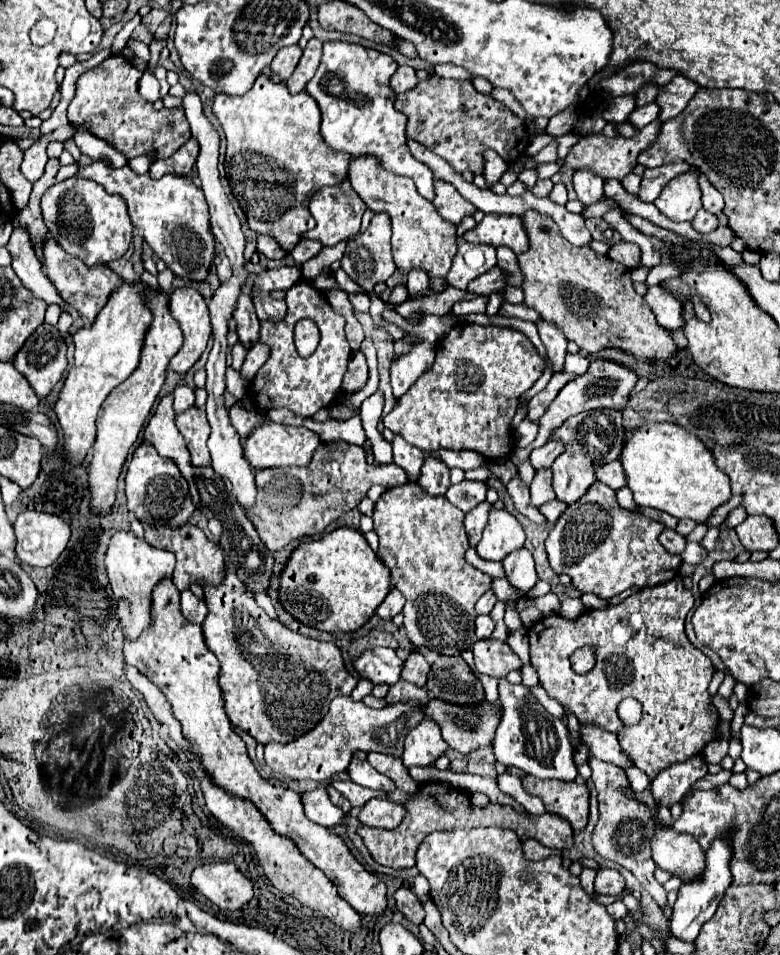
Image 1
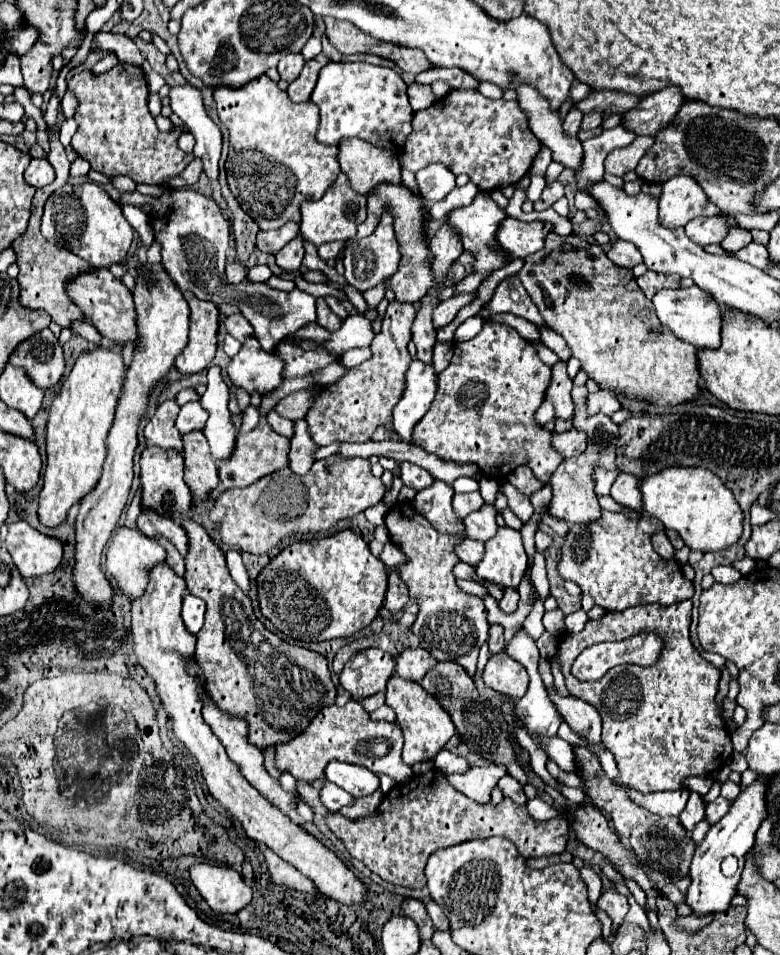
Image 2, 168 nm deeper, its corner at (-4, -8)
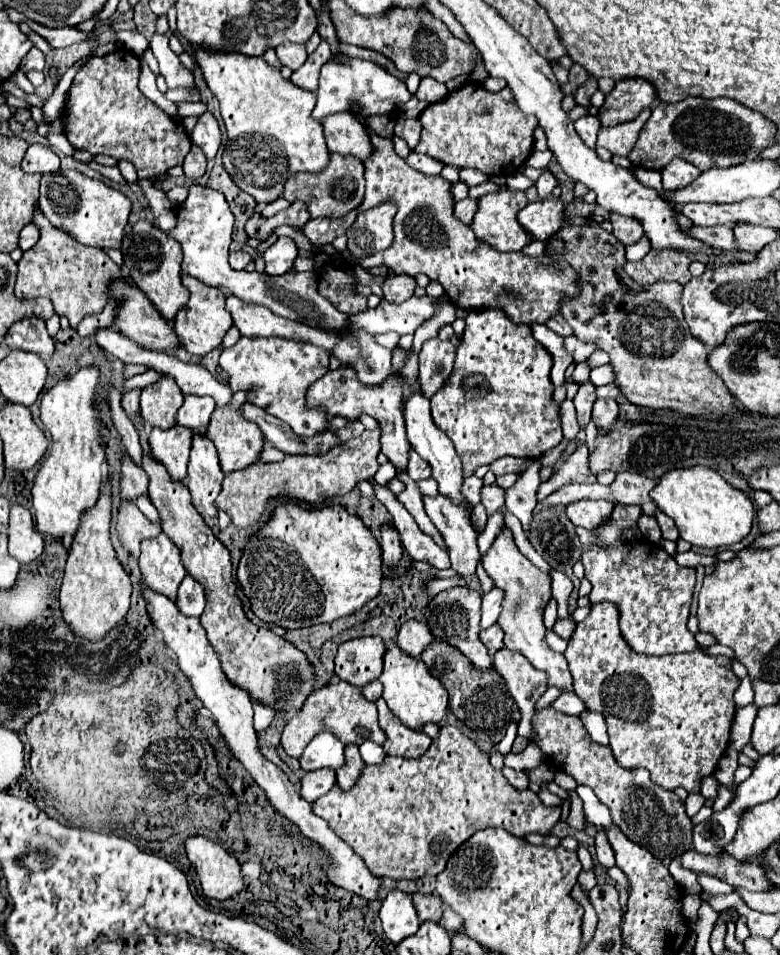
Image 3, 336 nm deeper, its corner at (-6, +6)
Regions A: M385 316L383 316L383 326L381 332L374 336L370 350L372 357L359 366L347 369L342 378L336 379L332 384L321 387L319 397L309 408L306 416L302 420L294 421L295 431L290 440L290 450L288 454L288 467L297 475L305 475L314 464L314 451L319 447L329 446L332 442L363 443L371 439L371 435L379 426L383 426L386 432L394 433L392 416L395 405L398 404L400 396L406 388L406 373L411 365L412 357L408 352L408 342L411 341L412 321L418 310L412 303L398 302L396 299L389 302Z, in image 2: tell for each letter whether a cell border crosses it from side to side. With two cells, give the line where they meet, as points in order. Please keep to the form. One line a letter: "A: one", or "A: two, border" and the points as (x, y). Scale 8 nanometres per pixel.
A: two, border (304, 418), (308, 435), (318, 446)

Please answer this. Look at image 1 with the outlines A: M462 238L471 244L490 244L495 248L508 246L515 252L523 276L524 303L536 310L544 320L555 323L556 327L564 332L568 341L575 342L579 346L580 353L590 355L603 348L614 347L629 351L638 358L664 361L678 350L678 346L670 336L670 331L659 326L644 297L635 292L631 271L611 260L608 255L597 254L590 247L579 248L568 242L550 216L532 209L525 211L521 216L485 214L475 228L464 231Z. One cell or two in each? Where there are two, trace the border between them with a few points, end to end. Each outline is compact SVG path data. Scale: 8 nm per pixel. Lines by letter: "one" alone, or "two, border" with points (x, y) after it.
A: two, border (519, 216), (526, 234), (527, 248), (517, 255)

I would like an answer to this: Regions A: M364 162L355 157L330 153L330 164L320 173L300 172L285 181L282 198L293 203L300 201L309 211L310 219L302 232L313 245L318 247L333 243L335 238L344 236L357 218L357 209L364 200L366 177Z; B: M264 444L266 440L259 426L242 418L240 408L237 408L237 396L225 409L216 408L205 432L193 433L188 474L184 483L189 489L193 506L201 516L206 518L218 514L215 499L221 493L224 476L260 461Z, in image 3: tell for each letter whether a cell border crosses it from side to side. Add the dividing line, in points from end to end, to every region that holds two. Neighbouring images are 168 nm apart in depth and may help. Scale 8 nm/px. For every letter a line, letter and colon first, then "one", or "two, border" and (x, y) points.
A: two, border (356, 209), (340, 217), (320, 216), (310, 219)
B: two, border (205, 432), (216, 448), (220, 468), (225, 474)

